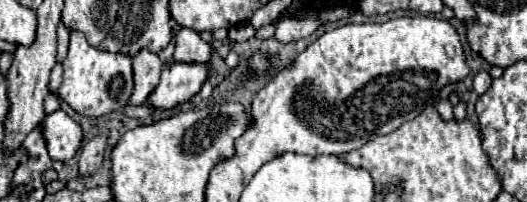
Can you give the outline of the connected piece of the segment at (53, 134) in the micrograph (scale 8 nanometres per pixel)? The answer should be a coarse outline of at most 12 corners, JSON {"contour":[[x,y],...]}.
{"contour":[[62,109],[42,121],[48,153],[68,161],[82,143],[82,127]]}

